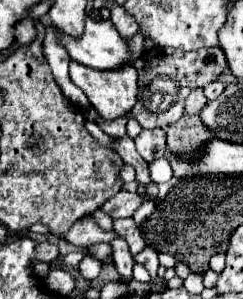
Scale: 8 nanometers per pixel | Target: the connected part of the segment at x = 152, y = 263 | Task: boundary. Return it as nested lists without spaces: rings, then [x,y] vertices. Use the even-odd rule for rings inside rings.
[[[145,246],[139,254],[135,254],[135,262],[143,264],[143,266],[147,268],[147,272],[151,274],[151,278],[157,278],[159,260],[157,260],[157,252],[155,252],[151,246]]]

